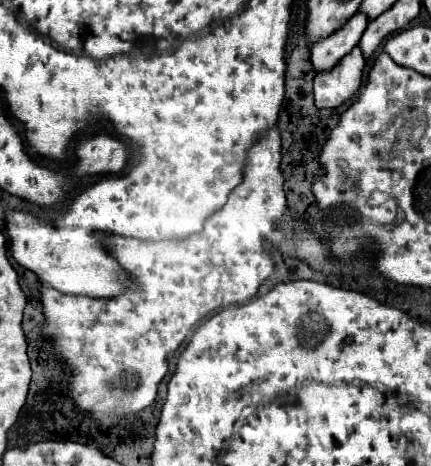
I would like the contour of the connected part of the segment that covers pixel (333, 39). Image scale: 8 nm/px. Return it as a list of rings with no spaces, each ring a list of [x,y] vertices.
[[[356,12],[342,28],[326,36],[324,40],[312,46],[312,64],[316,72],[330,70],[340,58],[344,58],[358,42],[362,32],[368,26],[368,16],[364,12]]]

